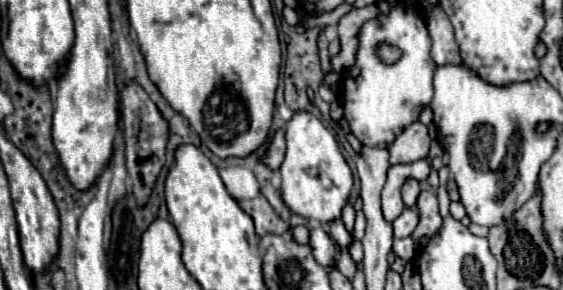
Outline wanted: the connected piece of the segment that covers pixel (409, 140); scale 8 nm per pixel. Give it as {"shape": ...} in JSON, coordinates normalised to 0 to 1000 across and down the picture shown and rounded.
{"shape":[[[735,421],[703,469],[700,497],[693,503],[693,559],[735,559],[746,545],[760,545],[764,517],[764,469],[760,441],[750,421]]]}

